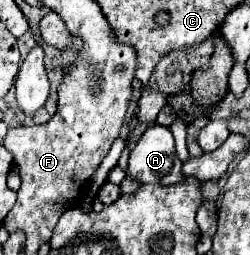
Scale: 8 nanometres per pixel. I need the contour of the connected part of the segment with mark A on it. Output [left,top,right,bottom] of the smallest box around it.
[126,126,184,184]

